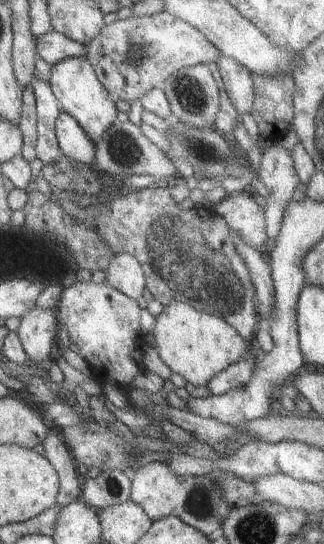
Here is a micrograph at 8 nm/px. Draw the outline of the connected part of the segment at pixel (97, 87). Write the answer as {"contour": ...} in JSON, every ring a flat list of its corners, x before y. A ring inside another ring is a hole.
{"contour":[[85,56,65,58,50,66,48,86,51,88,58,106,84,129,84,134,92,142,97,143,101,133,111,122,115,121,115,105,99,83]]}

